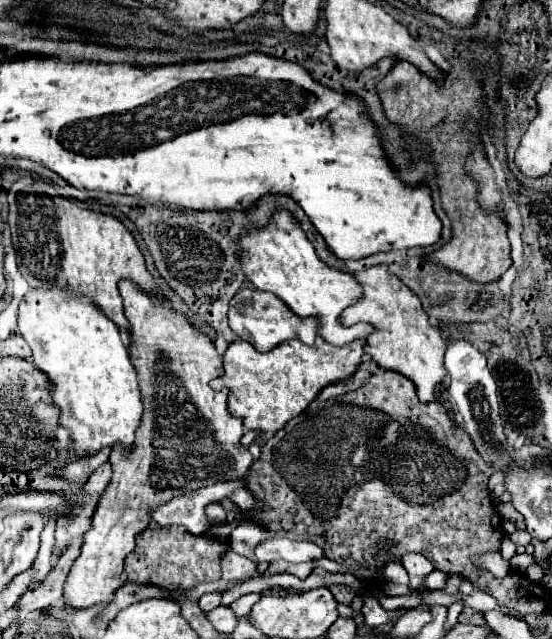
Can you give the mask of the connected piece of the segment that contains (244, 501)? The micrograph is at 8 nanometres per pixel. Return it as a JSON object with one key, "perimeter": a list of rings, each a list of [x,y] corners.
{"perimeter":[[[239,488],[239,490],[235,490],[231,496],[229,496],[229,500],[233,502],[233,504],[237,504],[241,510],[251,510],[251,508],[255,508],[253,504],[253,498],[249,496],[249,492],[247,490],[243,490],[243,488]]]}

